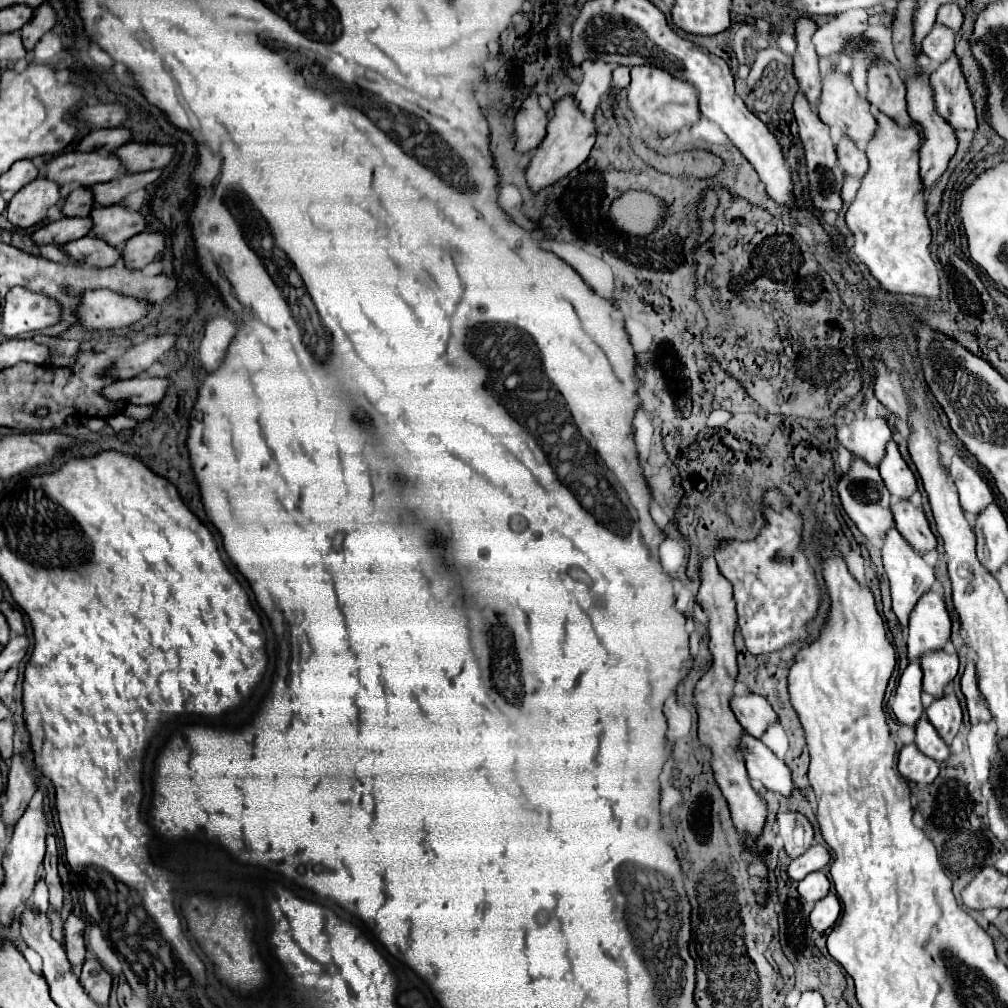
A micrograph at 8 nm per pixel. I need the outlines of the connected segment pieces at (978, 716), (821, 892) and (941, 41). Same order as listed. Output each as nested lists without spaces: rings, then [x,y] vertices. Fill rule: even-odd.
[[[968,663],[964,675],[962,675],[962,693],[966,697],[966,703],[968,703],[968,713],[970,713],[970,723],[976,725],[976,723],[988,723],[992,719],[978,687],[976,687],[976,671],[974,671],[974,663]]]
[[[814,871],[810,875],[806,875],[800,883],[798,883],[798,893],[806,899],[816,903],[818,899],[826,897],[830,891],[830,881],[822,871]]]
[[[934,25],[930,35],[922,41],[922,51],[934,61],[934,63],[946,63],[954,55],[954,31]]]

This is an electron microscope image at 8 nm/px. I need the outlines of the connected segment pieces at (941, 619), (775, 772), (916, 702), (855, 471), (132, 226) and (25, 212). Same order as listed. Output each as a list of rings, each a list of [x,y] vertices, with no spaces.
[[[932,587],[918,599],[908,621],[908,657],[918,659],[924,651],[942,649],[950,639],[950,615],[942,595]]]
[[[742,735],[742,757],[746,759],[746,769],[750,779],[758,779],[766,789],[782,793],[788,797],[792,793],[790,769],[782,759],[778,759],[760,739]]]
[[[910,661],[910,665],[900,677],[900,683],[892,701],[892,711],[898,723],[910,725],[910,727],[916,725],[916,721],[924,711],[920,701],[920,691],[922,691],[922,669],[918,661]]]
[[[852,457],[852,465],[848,473],[840,475],[836,491],[840,495],[840,503],[848,517],[856,523],[856,527],[868,537],[868,539],[880,539],[890,527],[892,527],[892,513],[890,513],[890,493],[878,473],[876,467],[870,467],[868,463],[862,463],[862,459]]]
[[[122,203],[94,209],[90,217],[94,221],[94,235],[114,247],[122,247],[134,235],[146,231],[146,219],[142,213],[130,211]]]
[[[36,177],[26,187],[22,187],[8,203],[6,217],[14,227],[32,227],[46,219],[46,211],[60,201],[60,185],[50,183],[50,179]]]

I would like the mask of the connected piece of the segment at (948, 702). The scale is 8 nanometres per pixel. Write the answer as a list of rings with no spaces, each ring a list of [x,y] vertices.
[[[944,693],[942,699],[936,699],[926,709],[926,715],[928,721],[934,725],[934,729],[940,733],[940,737],[950,745],[962,725],[962,709],[956,695]]]

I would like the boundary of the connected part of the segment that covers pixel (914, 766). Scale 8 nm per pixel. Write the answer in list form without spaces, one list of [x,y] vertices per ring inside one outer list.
[[[910,743],[904,745],[898,755],[898,771],[908,781],[932,783],[938,777],[940,769],[934,759],[926,757],[924,753],[920,753],[920,749],[914,743]]]

